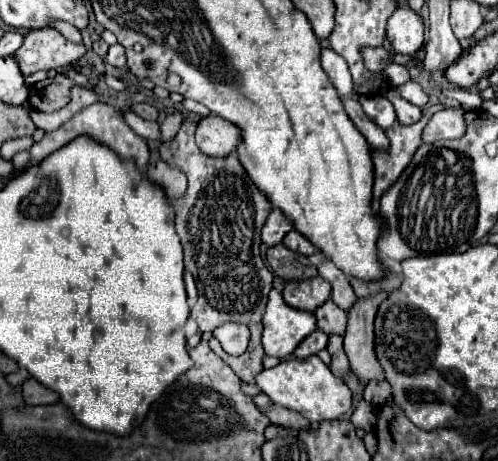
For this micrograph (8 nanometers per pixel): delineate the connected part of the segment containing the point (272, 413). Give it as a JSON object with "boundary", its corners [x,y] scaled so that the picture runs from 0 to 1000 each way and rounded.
{"boundary":[[[518,852],[518,857],[510,861],[510,874],[518,879],[518,887],[522,887],[550,922],[590,926],[590,931],[614,931],[614,926],[618,926],[618,913],[614,913],[598,892],[586,892],[586,887],[574,887],[574,883],[562,883],[562,879],[546,874],[542,861],[530,857],[530,852]]]}

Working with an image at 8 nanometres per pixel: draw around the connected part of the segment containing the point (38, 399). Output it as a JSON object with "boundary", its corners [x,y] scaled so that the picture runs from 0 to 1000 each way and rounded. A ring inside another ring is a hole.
{"boundary":[[[56,822],[44,839],[44,852],[48,852],[48,870],[56,879],[96,879],[96,874],[112,874],[120,861],[116,852],[108,852],[104,844],[88,839],[84,831],[76,831],[72,822]]]}

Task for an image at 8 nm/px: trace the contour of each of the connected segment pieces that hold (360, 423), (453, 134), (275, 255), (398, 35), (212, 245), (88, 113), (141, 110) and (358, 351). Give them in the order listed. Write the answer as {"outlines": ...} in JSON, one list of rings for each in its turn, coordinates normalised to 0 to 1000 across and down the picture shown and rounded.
{"outlines":[[[[727,866],[715,879],[703,913],[711,918],[711,926],[727,926],[735,939],[747,939],[751,935],[751,883]]],[[[924,232],[892,236],[892,241],[876,241],[863,254],[863,262],[847,284],[847,306],[871,310],[884,302],[920,302],[932,293],[932,284],[936,284],[932,241]]],[[[570,531],[542,536],[538,549],[534,549],[534,562],[538,562],[546,588],[558,601],[574,605],[574,610],[614,605],[622,597],[635,597],[635,579],[627,579],[618,557],[610,557],[602,549],[590,549],[578,536],[570,536]]],[[[799,15],[779,41],[775,80],[787,93],[791,115],[827,124],[851,98],[851,50],[823,15]]],[[[369,258],[357,293],[321,315],[325,345],[369,371],[378,384],[378,414],[361,436],[345,436],[353,458],[353,501],[369,536],[369,579],[386,592],[398,623],[398,653],[382,675],[382,688],[398,701],[402,718],[426,718],[430,709],[470,696],[494,701],[506,718],[502,753],[482,774],[462,774],[422,740],[422,757],[450,779],[486,826],[506,826],[526,800],[534,774],[526,753],[526,683],[534,675],[538,636],[546,627],[546,592],[522,557],[522,497],[534,466],[546,458],[534,423],[514,406],[490,371],[478,341],[422,341],[410,336],[390,310],[390,284],[398,262]]],[[[185,223],[177,232],[169,232],[165,241],[157,241],[141,262],[133,262],[124,275],[116,275],[112,284],[100,284],[88,293],[84,306],[68,310],[60,319],[60,341],[80,354],[84,345],[92,345],[100,332],[116,328],[120,319],[129,319],[133,310],[141,310],[145,302],[153,302],[157,293],[181,293],[185,302],[225,319],[241,341],[249,345],[269,345],[273,349],[273,362],[277,367],[289,367],[297,358],[297,345],[301,345],[301,328],[297,328],[297,315],[293,315],[293,302],[285,302],[281,293],[273,293],[249,262],[249,245],[225,228],[213,228],[213,223]]],[[[269,223],[261,232],[261,241],[269,241],[273,249],[281,249],[293,262],[313,262],[317,258],[317,236],[309,228],[301,228],[301,223]]],[[[771,631],[715,649],[699,670],[691,757],[707,809],[731,826],[767,822],[767,796],[759,796],[759,779],[751,779],[751,683],[767,649],[775,649]]]]}

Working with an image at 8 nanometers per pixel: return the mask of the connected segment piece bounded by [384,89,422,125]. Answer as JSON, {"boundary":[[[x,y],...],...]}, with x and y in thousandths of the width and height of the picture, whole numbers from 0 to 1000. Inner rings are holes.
{"boundary":[[[779,193],[771,210],[791,228],[791,241],[795,241],[795,254],[799,254],[803,271],[827,271],[847,254],[843,232],[835,232],[827,223],[819,223],[815,215],[807,215],[791,193]]]}

